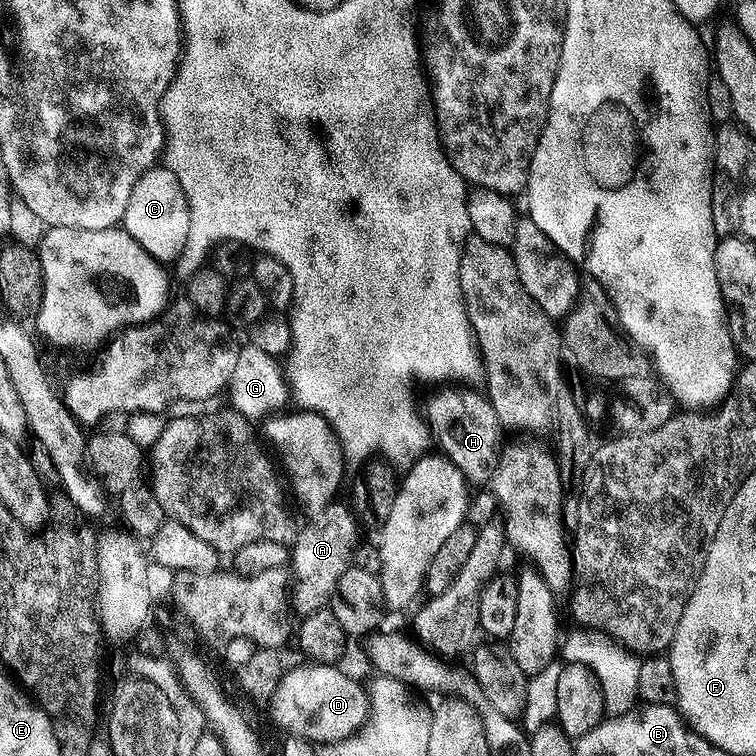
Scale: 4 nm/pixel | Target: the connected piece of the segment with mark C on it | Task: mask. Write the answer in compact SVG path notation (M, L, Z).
M166 167L148 168L134 182L134 190L130 190L130 202L126 202L126 214L122 227L146 250L154 259L161 262L174 262L178 254L182 254L182 246L186 246L186 238L190 234L190 206L186 194L182 190L182 182L174 178L174 174Z

